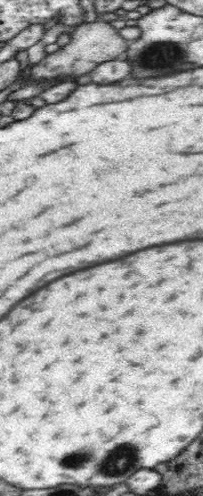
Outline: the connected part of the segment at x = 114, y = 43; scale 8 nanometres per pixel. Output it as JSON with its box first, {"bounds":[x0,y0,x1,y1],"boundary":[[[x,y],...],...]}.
{"bounds":[34,20,128,81],"boundary":[[[99,20],[90,24],[81,23],[75,28],[70,44],[66,48],[47,55],[39,66],[35,66],[34,74],[36,74],[36,78],[34,81],[70,75],[78,77],[90,73],[96,67],[96,64],[111,60],[125,51],[128,51],[126,39],[118,33],[118,30],[111,27],[110,24]]]}

